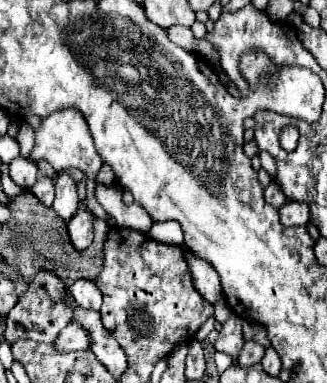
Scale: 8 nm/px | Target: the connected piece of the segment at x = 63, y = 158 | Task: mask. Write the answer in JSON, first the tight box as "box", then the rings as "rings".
{"box":[30,109,108,221],"rings":[[[66,109],[66,111],[56,111],[54,115],[42,119],[42,129],[36,131],[36,147],[30,155],[34,161],[40,161],[40,159],[46,159],[54,171],[64,171],[64,169],[80,169],[84,171],[89,177],[86,191],[86,199],[84,204],[87,209],[90,209],[97,218],[107,221],[108,214],[98,203],[95,197],[95,178],[96,173],[100,171],[102,167],[102,157],[98,155],[96,147],[94,147],[94,141],[92,141],[92,135],[88,131],[88,123],[82,119],[82,113],[80,111],[74,111],[74,109]]]}

